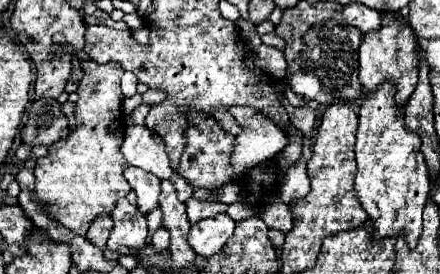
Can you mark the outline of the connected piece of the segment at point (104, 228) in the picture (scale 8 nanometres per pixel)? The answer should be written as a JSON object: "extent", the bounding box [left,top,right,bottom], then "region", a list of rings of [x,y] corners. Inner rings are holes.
{"extent":[86,214,112,248],"region":[[[100,214],[88,228],[86,232],[86,238],[90,242],[94,242],[96,246],[104,248],[106,242],[108,242],[108,236],[110,236],[110,230],[112,230],[112,216],[110,214]]]}

